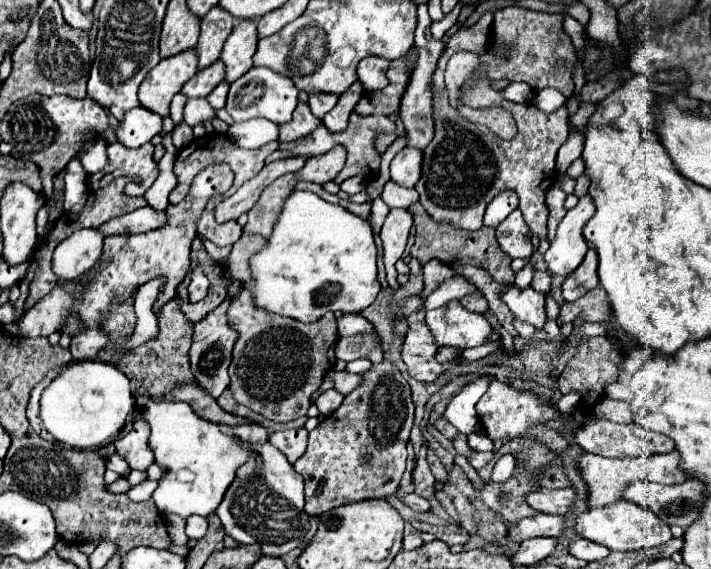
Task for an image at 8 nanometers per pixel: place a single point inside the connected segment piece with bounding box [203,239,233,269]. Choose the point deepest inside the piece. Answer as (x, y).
(219, 254)

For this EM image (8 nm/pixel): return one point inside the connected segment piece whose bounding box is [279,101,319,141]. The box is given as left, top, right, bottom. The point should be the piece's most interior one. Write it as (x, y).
(303, 122)

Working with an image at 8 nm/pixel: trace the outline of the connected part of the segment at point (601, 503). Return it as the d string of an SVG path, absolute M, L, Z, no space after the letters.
M585 453L579 461L581 475L585 477L589 485L589 507L605 507L621 501L621 489L633 481L649 479L657 483L681 483L689 479L689 473L683 473L679 469L679 453L669 453L669 455L649 455L649 457L635 457L635 459L609 459L609 457L599 457Z

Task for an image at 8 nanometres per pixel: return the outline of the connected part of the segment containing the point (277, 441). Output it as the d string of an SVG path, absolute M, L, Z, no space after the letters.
M305 427L283 429L283 431L275 431L273 435L269 435L269 443L273 443L279 451L287 455L291 463L295 463L305 453L307 437L309 437L309 431Z

